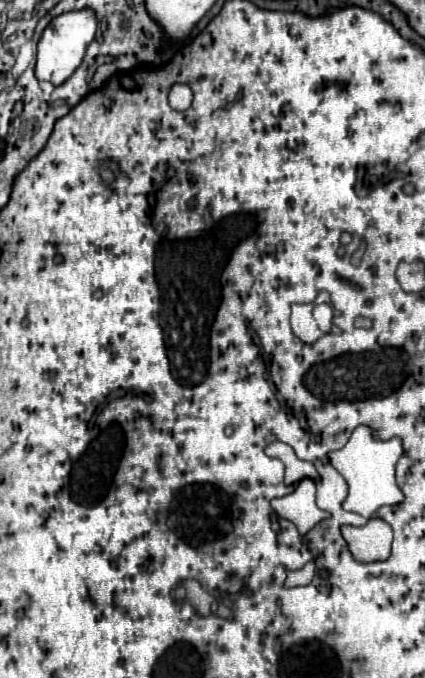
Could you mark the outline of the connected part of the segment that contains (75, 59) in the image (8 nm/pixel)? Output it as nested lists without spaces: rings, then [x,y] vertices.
[[[92,10],[66,12],[54,18],[38,42],[36,78],[46,80],[54,86],[60,86],[62,82],[66,82],[72,76],[72,72],[82,64],[82,58],[86,54],[88,44],[94,40],[94,34],[96,34],[96,18]]]

